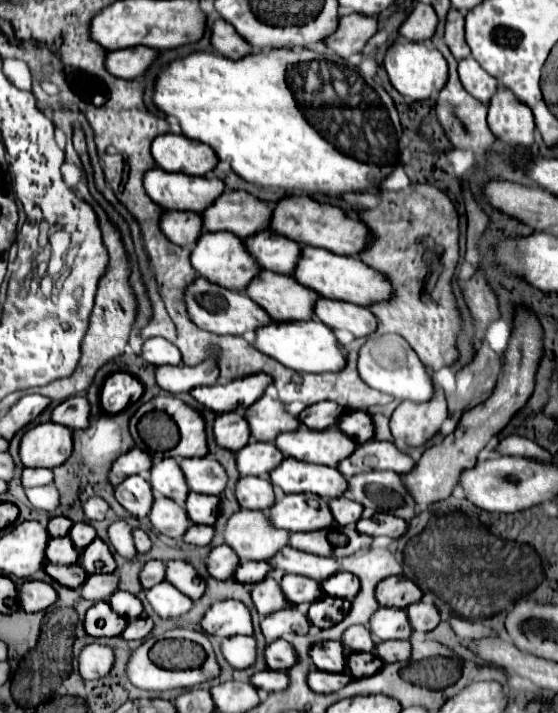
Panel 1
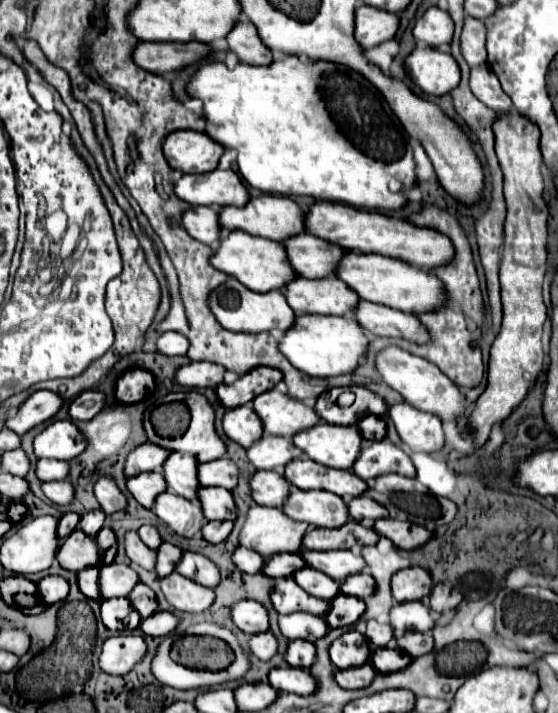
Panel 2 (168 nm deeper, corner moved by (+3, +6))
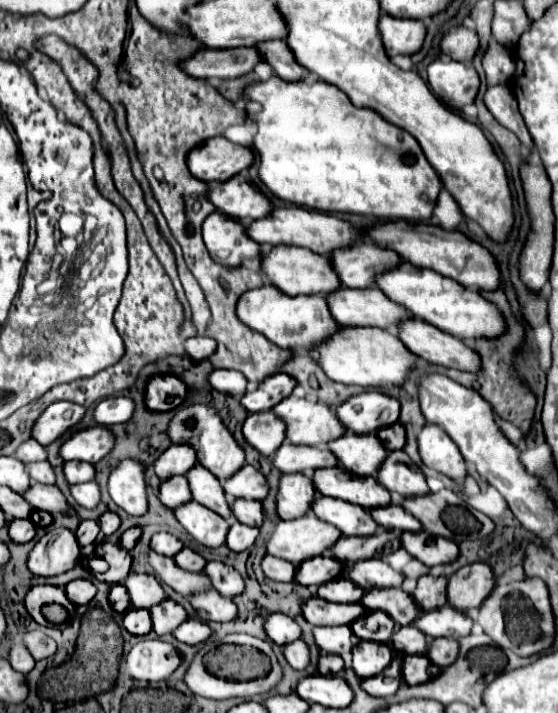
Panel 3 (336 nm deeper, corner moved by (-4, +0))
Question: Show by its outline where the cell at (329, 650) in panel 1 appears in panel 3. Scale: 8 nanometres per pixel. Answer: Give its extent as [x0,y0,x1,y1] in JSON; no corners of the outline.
[352,641,392,679]

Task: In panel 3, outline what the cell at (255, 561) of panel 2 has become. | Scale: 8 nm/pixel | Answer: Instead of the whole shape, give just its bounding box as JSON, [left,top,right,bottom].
[260,555,296,581]

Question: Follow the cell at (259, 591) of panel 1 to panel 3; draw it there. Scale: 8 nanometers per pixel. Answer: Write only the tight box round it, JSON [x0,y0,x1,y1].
[302,597,364,625]

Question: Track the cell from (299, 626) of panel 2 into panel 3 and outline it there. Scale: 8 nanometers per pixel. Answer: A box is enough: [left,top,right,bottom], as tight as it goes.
[312,625,352,663]

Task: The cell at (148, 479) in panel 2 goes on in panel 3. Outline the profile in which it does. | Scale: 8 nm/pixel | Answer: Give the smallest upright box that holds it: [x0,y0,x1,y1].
[158,475,192,509]

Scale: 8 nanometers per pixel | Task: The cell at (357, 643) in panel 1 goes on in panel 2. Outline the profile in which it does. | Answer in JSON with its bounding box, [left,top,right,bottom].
[365,621,395,649]

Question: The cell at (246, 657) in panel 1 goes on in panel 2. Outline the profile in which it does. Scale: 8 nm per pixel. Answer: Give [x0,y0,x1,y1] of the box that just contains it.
[247,633,277,661]

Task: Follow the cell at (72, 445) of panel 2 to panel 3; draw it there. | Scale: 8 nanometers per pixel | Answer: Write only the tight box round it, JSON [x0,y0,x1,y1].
[60,425,112,463]

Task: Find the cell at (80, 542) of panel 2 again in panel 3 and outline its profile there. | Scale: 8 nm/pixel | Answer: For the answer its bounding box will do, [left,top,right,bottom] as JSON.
[94,543,132,583]

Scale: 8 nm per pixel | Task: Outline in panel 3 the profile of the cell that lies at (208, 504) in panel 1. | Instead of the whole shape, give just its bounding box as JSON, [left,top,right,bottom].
[230,499,264,527]

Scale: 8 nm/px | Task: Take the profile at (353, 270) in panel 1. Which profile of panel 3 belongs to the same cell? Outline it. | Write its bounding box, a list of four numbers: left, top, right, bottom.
[374,263,504,341]

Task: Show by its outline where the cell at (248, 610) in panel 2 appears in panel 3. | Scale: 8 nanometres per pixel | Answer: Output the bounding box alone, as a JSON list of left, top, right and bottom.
[264,613,300,645]

